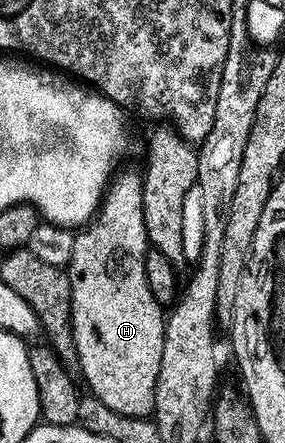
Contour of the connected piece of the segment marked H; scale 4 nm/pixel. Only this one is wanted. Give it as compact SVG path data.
M138 171L123 172L119 177L117 176L110 181L100 203L99 211L95 213L90 223L75 236L71 263L65 268L65 278L71 283L71 329L73 330L73 342L77 350L77 358L79 359L78 371L83 372L84 381L82 380L82 383L85 388L85 383L87 383L86 391L101 402L105 402L105 406L109 406L109 410L117 410L117 414L150 417L155 410L154 390L157 386L158 372L161 370L165 308L164 305L157 302L157 298L153 298L153 293L149 290L149 282L145 282L145 254L149 245L145 222L143 221L143 181Z

